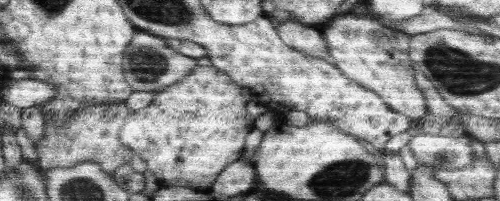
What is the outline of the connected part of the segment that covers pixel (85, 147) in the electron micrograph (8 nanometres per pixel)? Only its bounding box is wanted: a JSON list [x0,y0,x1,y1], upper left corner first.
[35,102,133,176]

